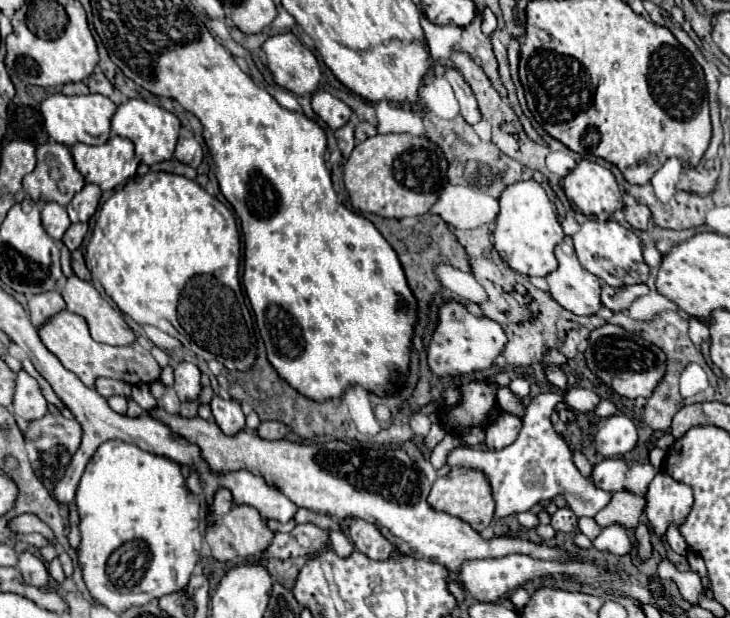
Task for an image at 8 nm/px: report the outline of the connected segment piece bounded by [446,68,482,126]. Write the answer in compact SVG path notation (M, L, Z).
M448 68L448 70L446 70L446 78L450 80L450 84L452 84L454 92L456 92L456 98L458 98L458 102L460 102L460 114L462 114L462 118L464 118L470 126L474 126L476 122L480 122L480 120L482 120L482 114L480 114L478 102L476 102L474 94L472 94L470 86L468 86L466 80L462 78L462 74L460 74L458 70L450 70L450 68Z

